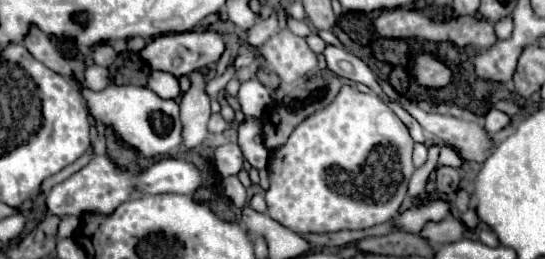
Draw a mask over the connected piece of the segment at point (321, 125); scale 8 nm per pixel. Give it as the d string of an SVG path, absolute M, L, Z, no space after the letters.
M343 84L339 94L335 96L335 102L331 102L329 106L325 106L323 110L317 110L315 114L307 116L293 132L291 138L279 146L279 150L273 150L269 156L269 190L265 192L265 202L267 202L267 216L271 216L273 220L277 220L279 224L283 224L285 228L297 232L297 234L331 234L331 232L341 232L341 230L365 230L377 224L383 224L387 220L391 220L401 202L407 196L407 182L411 178L411 174L415 172L413 162L411 162L411 152L413 152L413 138L407 130L407 126L397 118L397 114L375 94L375 92L359 92L353 84Z

